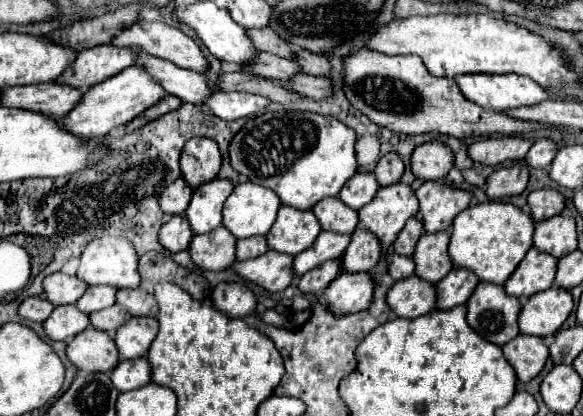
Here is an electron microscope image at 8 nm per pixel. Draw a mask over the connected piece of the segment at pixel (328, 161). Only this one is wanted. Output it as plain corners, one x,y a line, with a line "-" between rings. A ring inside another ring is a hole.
265,112
247,120
247,124
233,136
229,144
229,164
249,182
259,184
263,188
271,188
281,204
293,206
297,210
311,210
319,200
337,196
343,184
357,172
355,162
355,132
341,124
337,118
327,118
313,112

